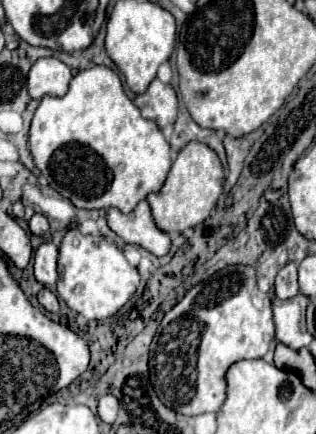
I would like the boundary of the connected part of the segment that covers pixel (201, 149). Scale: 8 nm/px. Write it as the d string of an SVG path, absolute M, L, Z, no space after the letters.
M202 142L186 144L180 150L178 158L174 160L164 186L158 192L148 194L146 198L152 208L156 226L164 232L170 232L170 230L184 232L186 228L194 228L196 224L206 220L214 210L218 196L222 192L222 182L224 182L224 170L216 152Z

